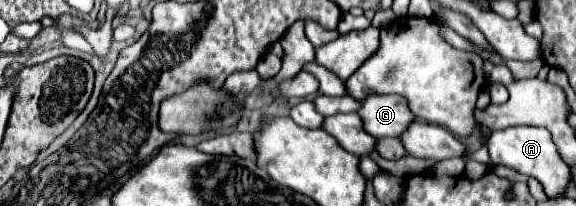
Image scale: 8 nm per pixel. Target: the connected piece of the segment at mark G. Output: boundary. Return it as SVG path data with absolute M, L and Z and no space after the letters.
M370 94L368 98L360 100L358 116L362 118L362 128L374 138L398 138L414 120L406 100L398 98L396 94Z

